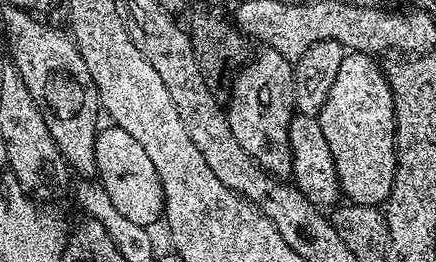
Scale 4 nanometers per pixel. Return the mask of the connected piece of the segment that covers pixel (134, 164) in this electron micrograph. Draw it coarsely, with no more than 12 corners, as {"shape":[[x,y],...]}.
{"shape":[[121,128],[95,138],[95,170],[117,214],[160,223],[163,187]]}

